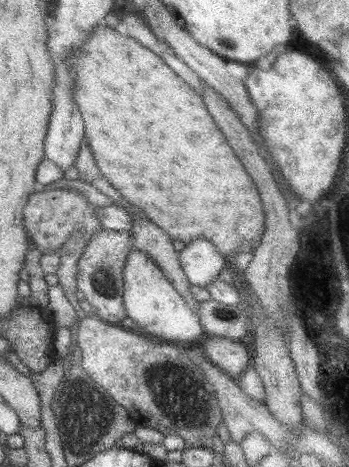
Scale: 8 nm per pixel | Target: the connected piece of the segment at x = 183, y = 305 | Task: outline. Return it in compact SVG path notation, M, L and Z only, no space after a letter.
M132 239L132 246L133 249L124 267L124 295L122 297L128 318L136 322L138 330L154 338L162 338L166 340L165 342L179 345L195 344L205 334L199 316L186 299L174 289L154 260L135 247L134 239Z

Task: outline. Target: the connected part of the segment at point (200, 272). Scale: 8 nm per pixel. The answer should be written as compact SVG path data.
M195 238L179 252L179 261L190 285L206 287L226 266L225 256L205 238Z

